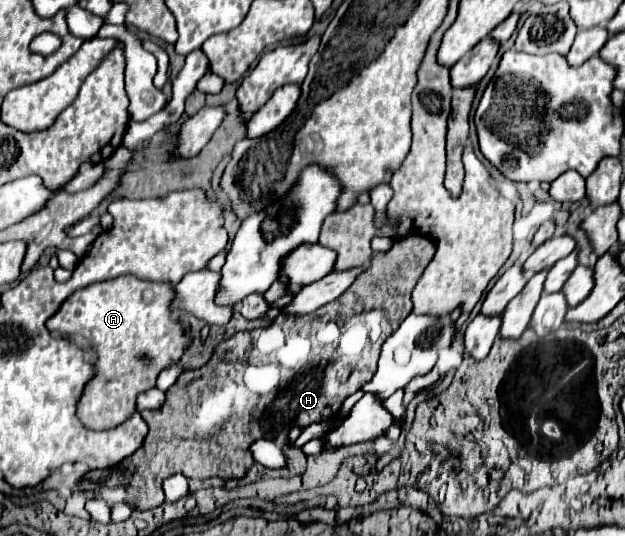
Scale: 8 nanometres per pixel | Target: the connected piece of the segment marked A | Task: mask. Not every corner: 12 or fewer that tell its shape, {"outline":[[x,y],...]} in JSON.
{"outline":[[119,276],[47,320],[97,352],[77,404],[109,430],[183,356],[173,286]]}

